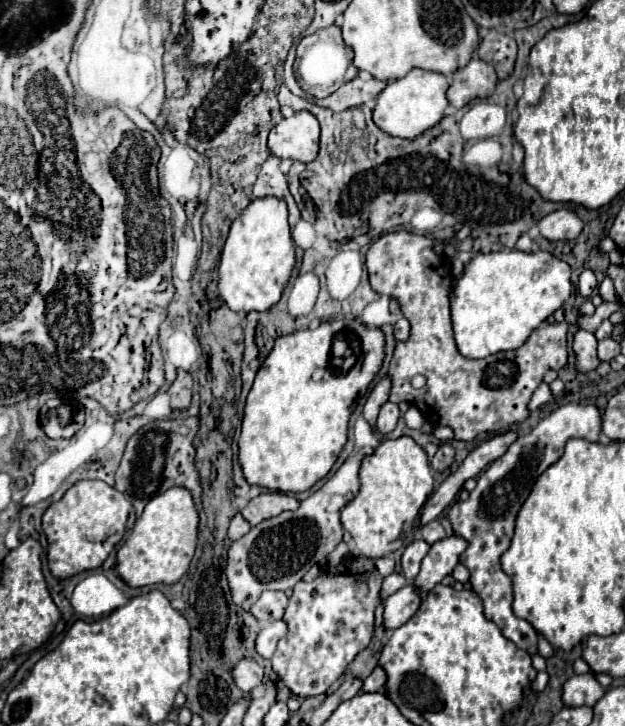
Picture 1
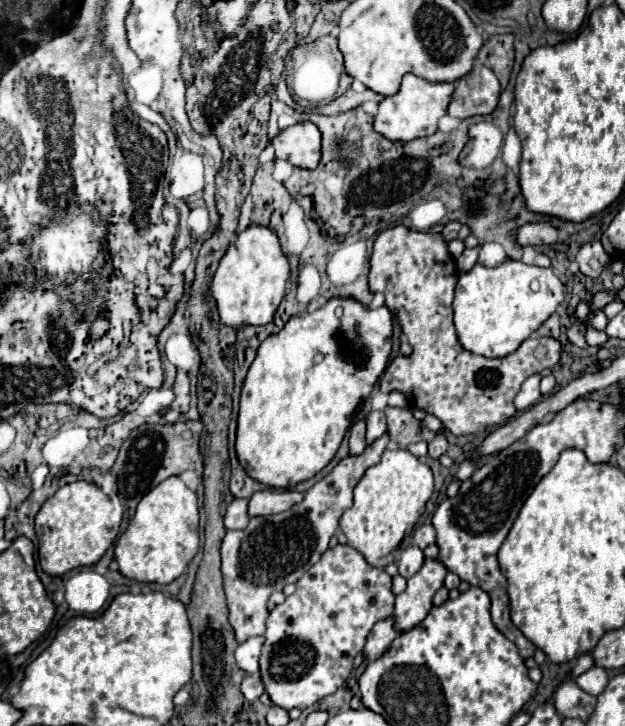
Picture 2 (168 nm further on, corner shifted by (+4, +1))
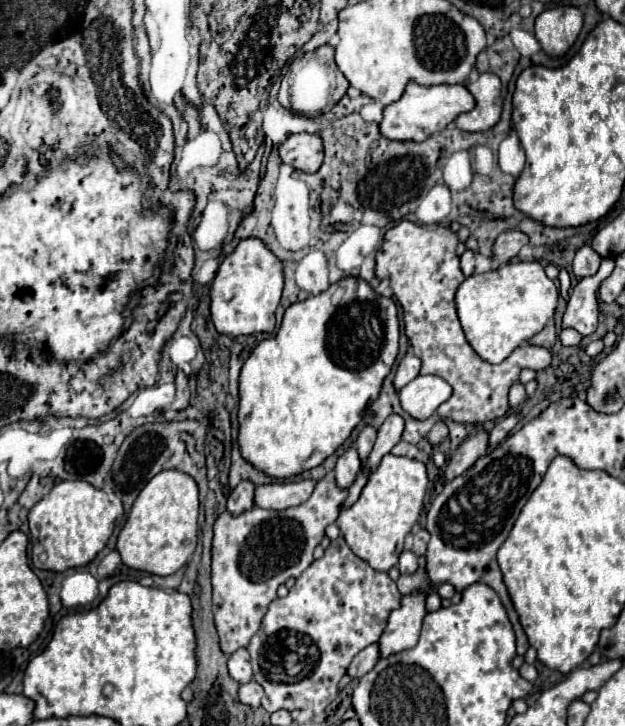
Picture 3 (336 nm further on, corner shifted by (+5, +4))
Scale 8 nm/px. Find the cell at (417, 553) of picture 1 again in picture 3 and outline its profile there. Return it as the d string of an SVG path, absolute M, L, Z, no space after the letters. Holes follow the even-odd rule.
M403 551L399 555L399 571L401 575L411 575L417 571L417 555L413 551Z

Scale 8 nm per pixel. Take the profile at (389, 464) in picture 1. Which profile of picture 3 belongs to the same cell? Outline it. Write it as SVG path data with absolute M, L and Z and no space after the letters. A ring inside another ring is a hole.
M387 453L379 467L369 475L359 499L337 517L337 525L353 553L377 571L389 571L393 565L397 565L403 551L403 541L421 515L427 485L429 479L425 463Z

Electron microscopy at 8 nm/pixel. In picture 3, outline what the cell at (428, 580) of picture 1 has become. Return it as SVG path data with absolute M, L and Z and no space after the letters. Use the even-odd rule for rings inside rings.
M413 591L401 597L401 607L389 615L387 627L379 639L381 657L389 657L393 653L415 647L421 633L423 617L427 613L427 593L429 591Z

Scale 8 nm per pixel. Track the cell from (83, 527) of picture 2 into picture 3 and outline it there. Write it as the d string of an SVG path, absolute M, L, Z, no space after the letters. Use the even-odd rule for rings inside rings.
M61 481L29 511L31 561L37 569L67 571L83 567L107 545L115 523L123 519L123 503L113 491L101 491L87 481Z

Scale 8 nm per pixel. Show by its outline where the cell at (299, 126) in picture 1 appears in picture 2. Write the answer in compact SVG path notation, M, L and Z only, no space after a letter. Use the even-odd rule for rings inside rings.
M302 122L282 130L272 146L276 158L286 160L298 168L314 170L320 162L320 130L312 122Z

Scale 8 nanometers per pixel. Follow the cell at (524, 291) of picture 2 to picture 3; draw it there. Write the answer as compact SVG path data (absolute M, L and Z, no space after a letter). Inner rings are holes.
M513 261L495 271L473 273L459 285L455 295L465 337L475 353L489 363L501 363L515 347L539 333L553 317L557 299L559 289L545 275L539 261Z

